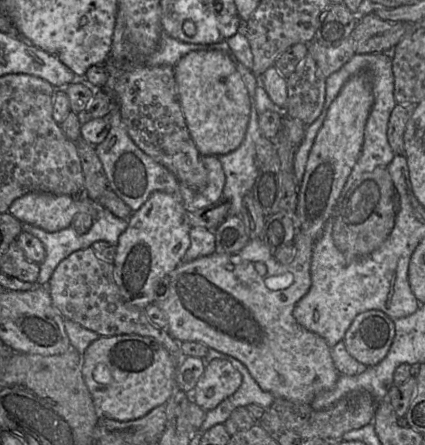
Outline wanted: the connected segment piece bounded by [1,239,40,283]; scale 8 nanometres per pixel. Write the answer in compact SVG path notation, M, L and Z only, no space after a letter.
M15 239L2 257L1 273L24 282L37 283L40 274L40 264L27 260Z

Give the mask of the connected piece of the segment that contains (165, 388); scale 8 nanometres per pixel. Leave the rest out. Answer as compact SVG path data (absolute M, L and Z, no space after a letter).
M122 334L103 337L100 336L96 341L91 343L87 350L84 352L82 372L86 385L93 397L95 406L97 407L100 414L108 418L122 422L139 419L148 414L155 407L165 405L173 392L176 377L176 367L168 351L154 338L145 337L137 334Z

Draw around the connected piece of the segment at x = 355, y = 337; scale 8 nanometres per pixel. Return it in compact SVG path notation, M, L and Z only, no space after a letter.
M367 310L354 318L343 341L354 359L371 367L386 356L394 335L394 321L387 314L381 310Z

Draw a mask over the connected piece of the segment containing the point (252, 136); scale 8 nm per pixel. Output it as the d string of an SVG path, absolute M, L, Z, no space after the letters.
M255 93L254 98L249 98L249 100L250 120L243 142L236 150L217 156L226 177L222 198L230 204L228 216L240 216L243 198L251 192L258 175L258 168L255 165L255 148L262 133L258 124L259 113Z

